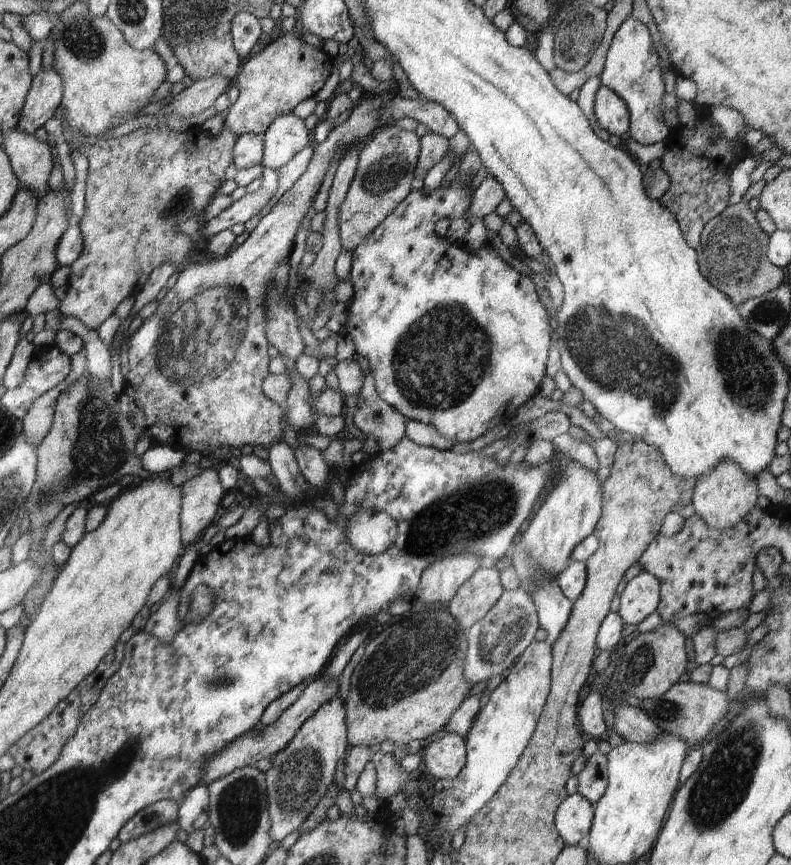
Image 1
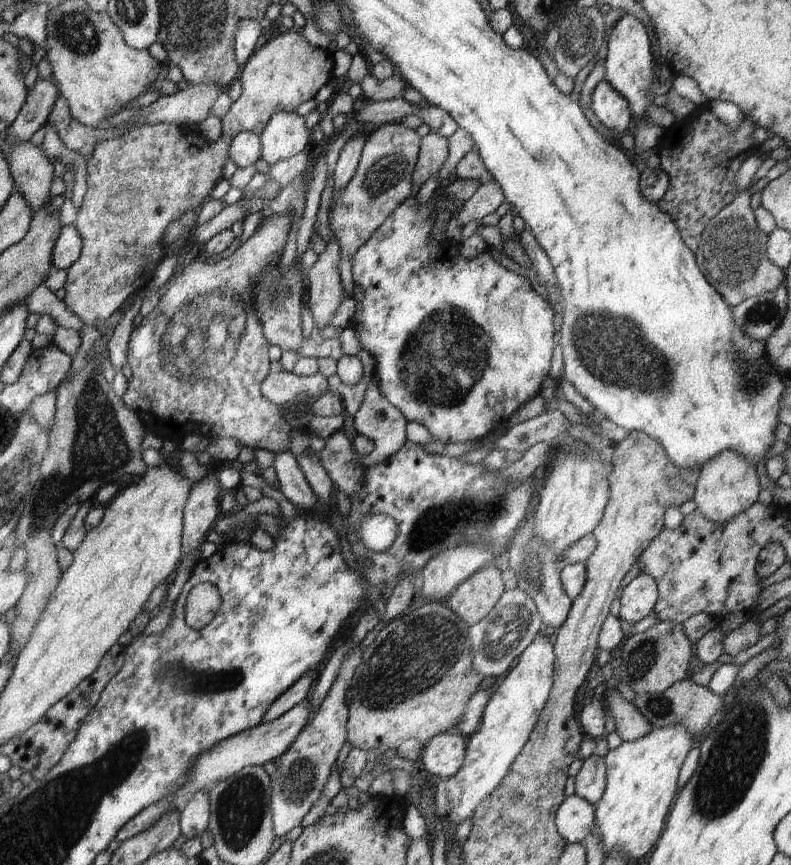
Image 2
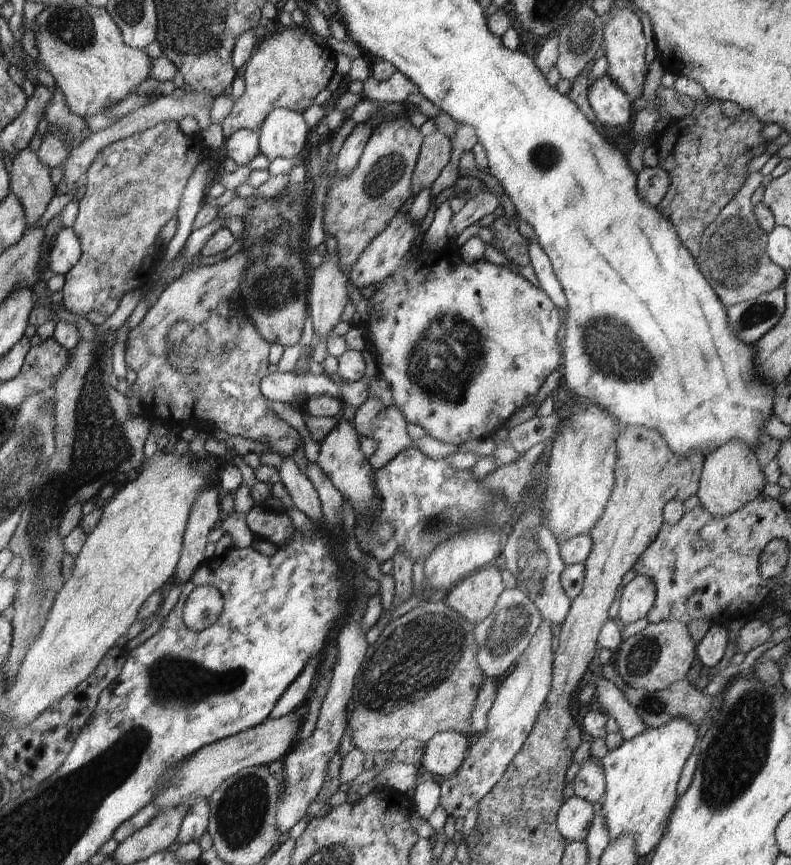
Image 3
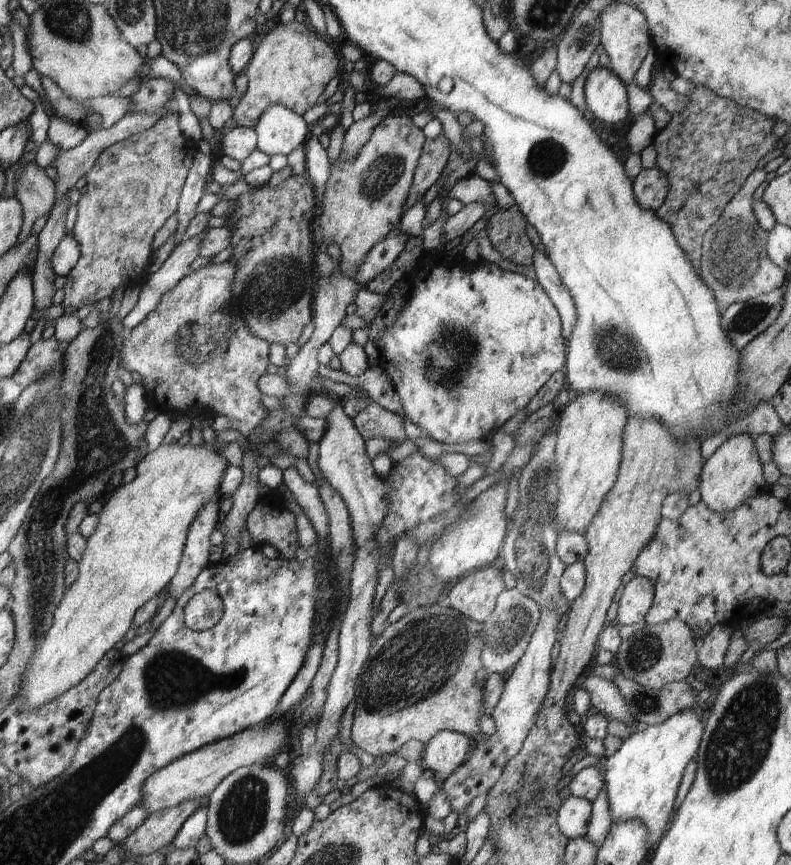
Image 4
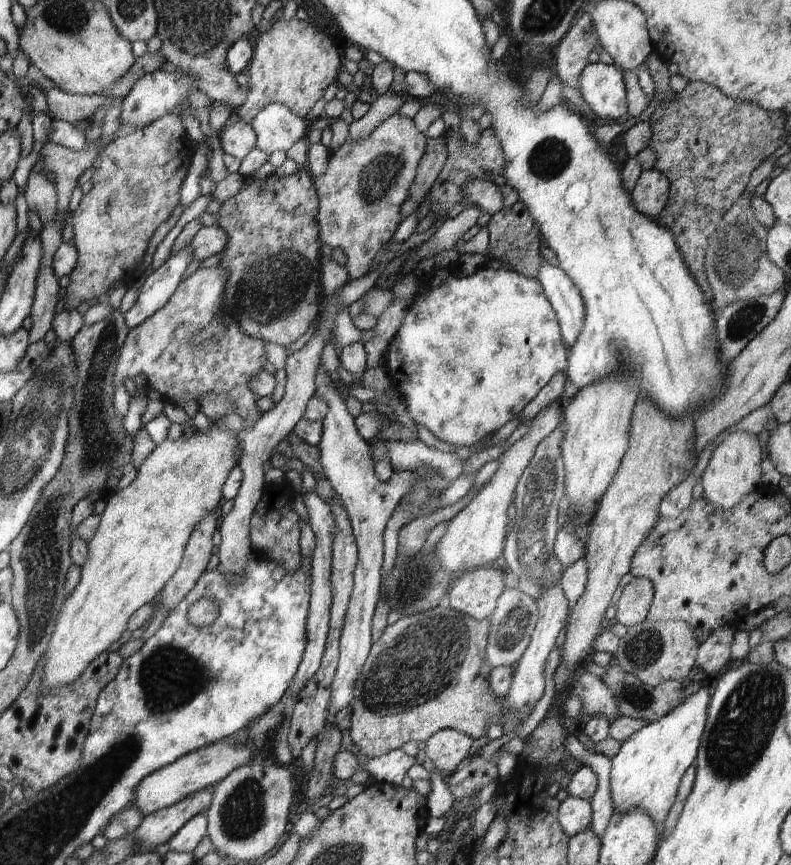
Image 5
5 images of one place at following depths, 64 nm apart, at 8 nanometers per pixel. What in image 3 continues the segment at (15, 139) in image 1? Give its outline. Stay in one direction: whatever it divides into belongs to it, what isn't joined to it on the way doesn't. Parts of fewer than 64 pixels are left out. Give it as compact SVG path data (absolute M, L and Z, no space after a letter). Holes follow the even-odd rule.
M24 148L12 159L10 191L24 206L26 227L30 228L40 220L56 195L50 168L40 162L36 150Z

